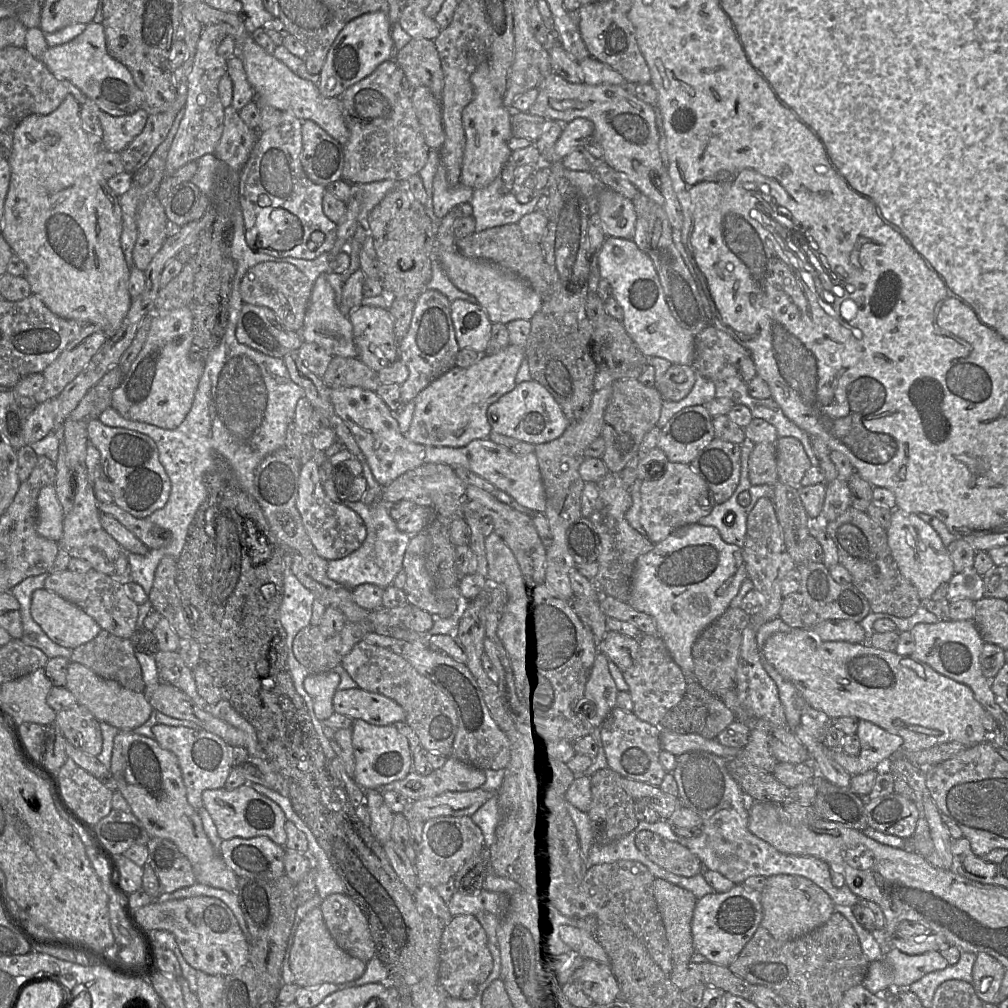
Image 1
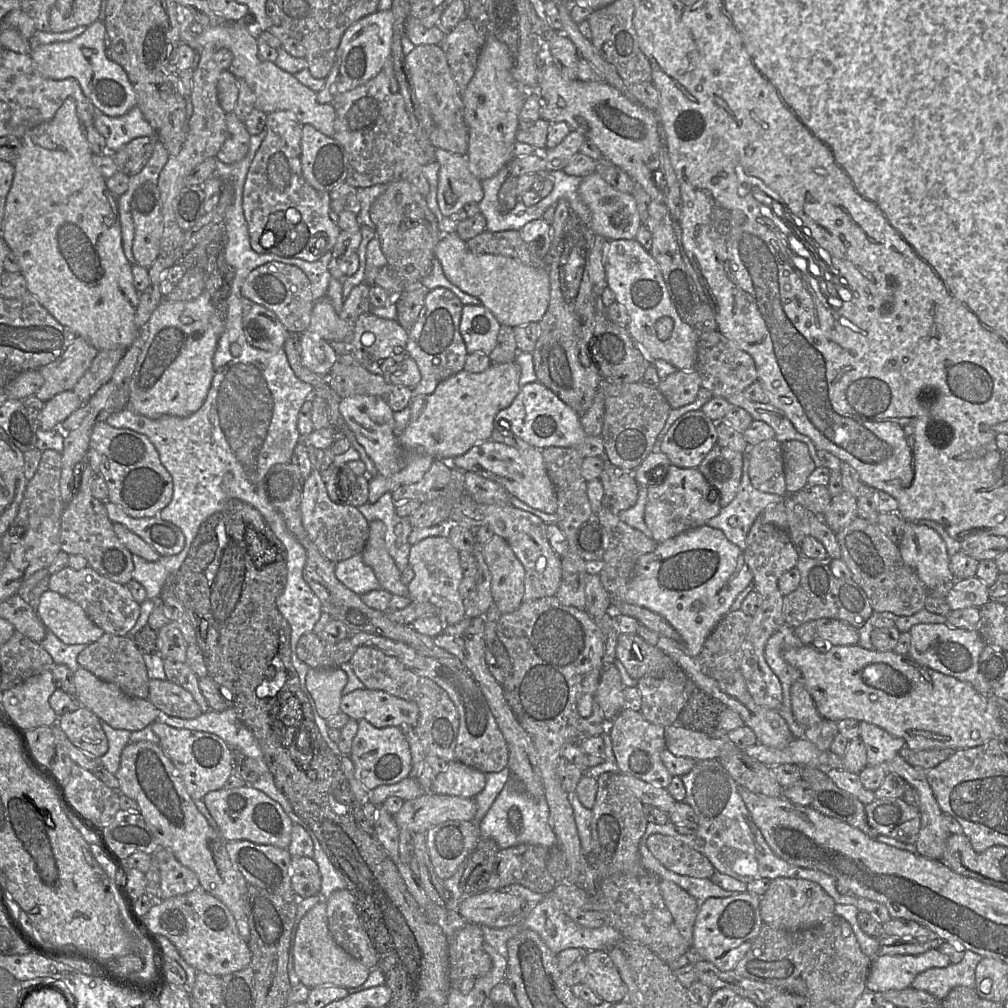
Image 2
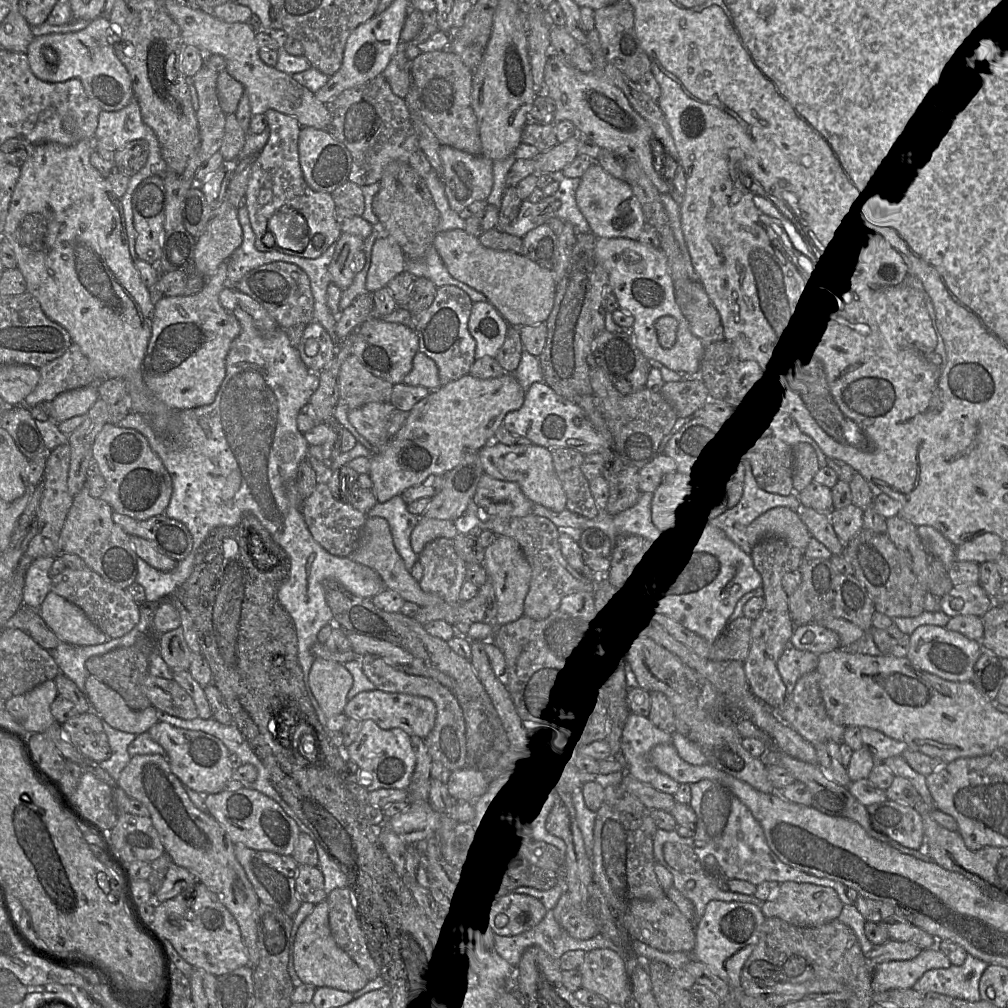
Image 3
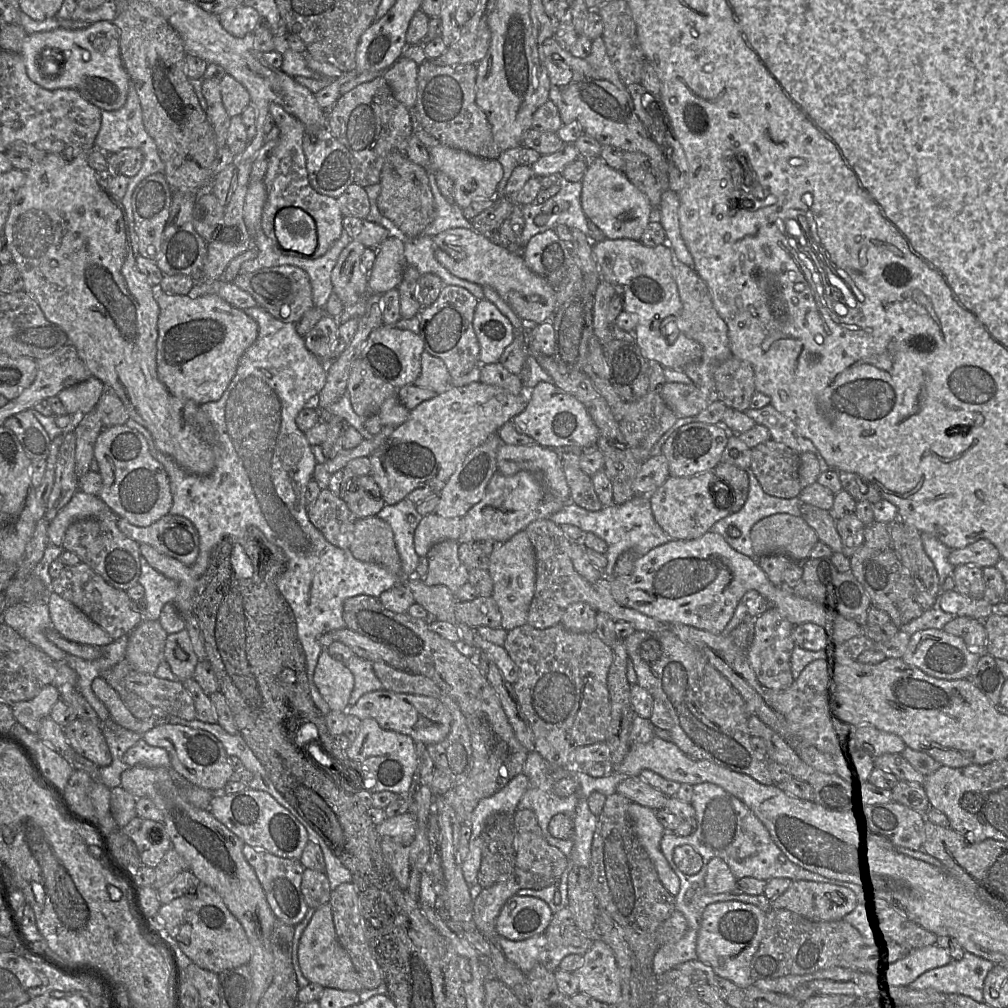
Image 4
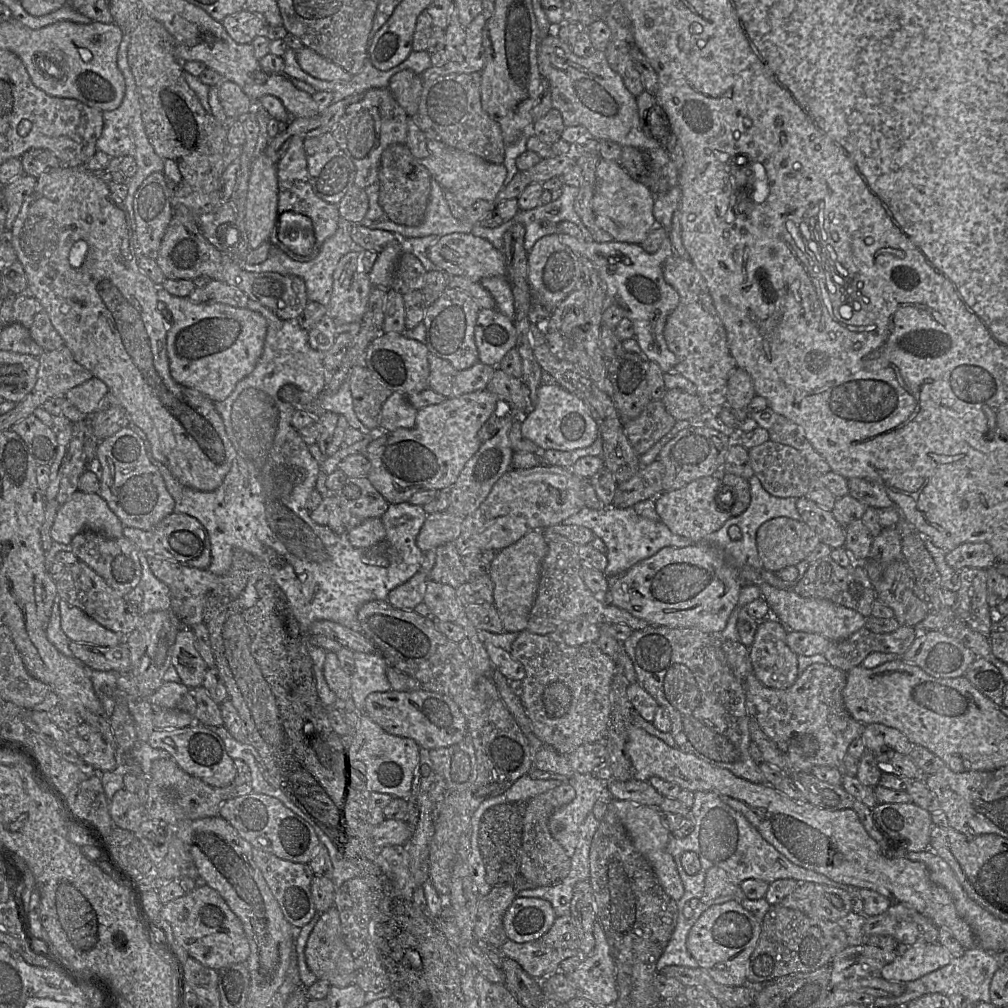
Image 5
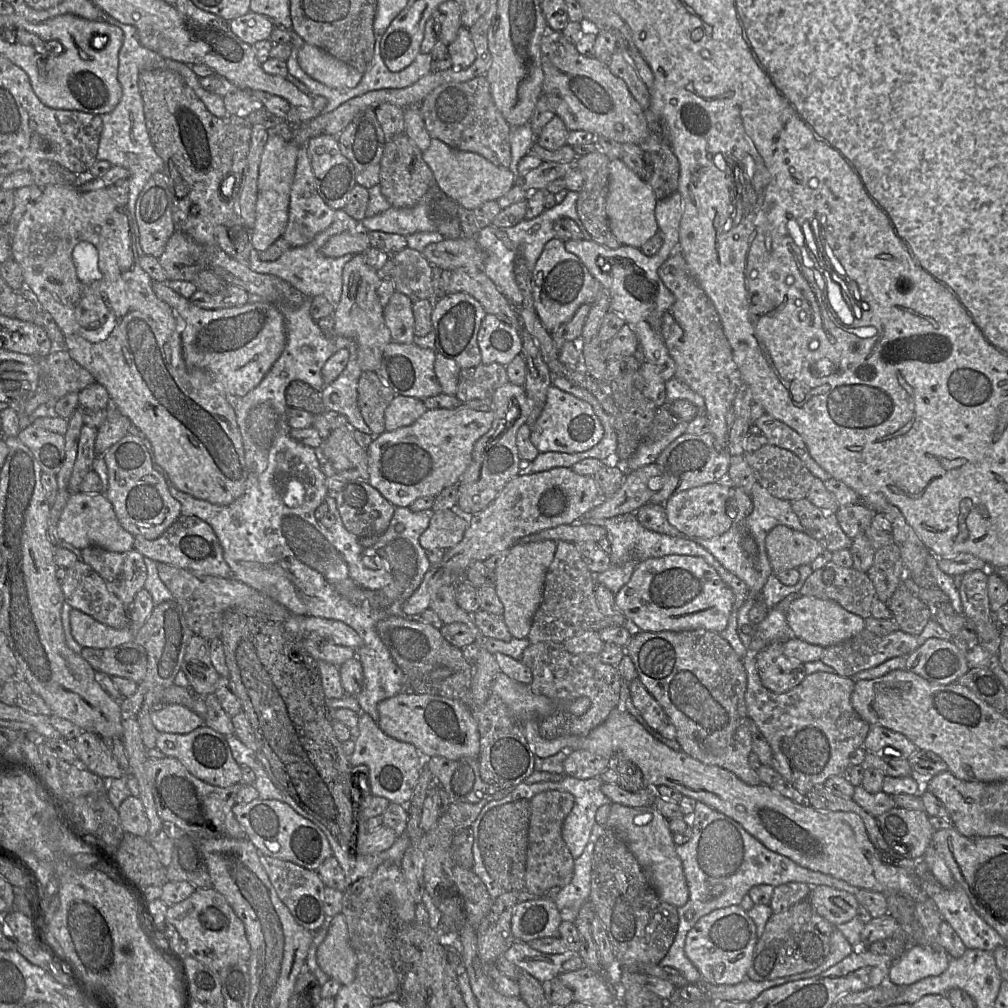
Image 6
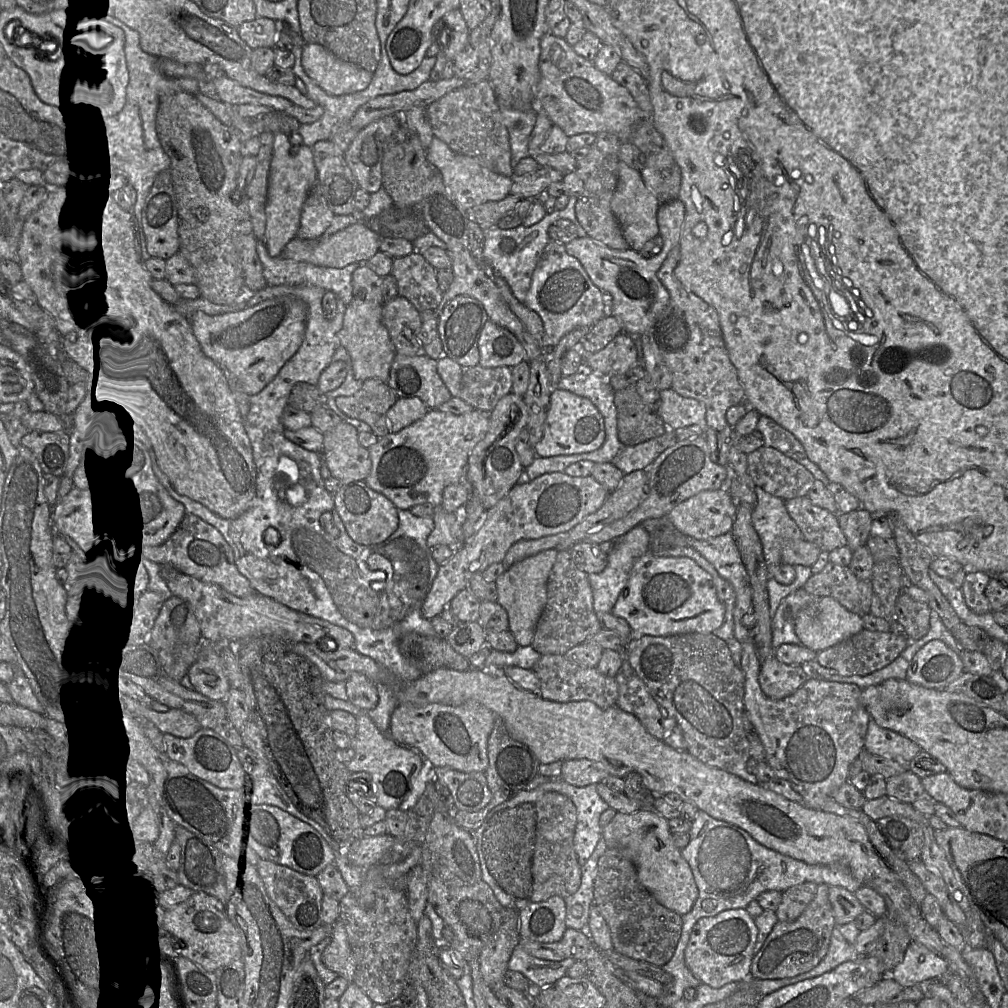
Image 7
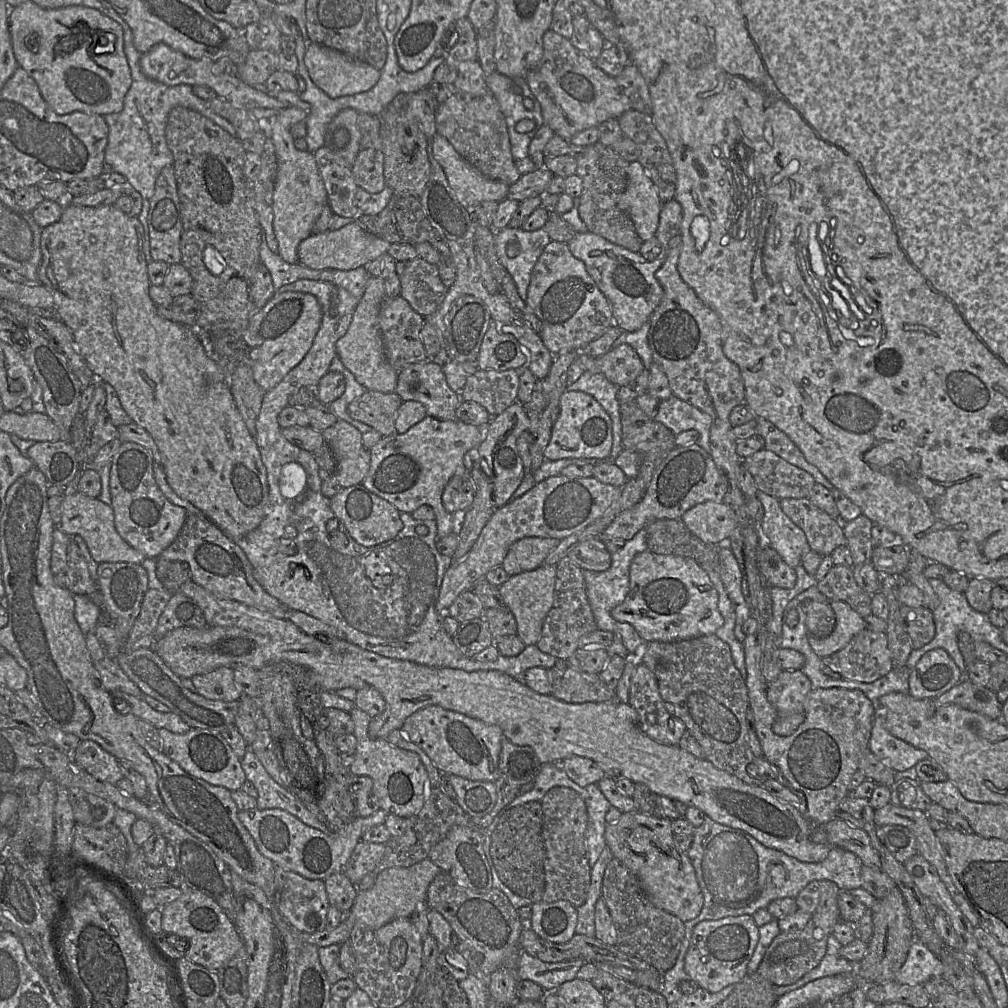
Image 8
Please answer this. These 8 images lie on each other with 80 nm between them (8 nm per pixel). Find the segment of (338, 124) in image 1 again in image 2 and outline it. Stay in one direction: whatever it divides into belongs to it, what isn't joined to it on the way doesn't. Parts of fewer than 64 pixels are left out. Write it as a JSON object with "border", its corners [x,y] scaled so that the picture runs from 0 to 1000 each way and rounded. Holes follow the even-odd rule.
{"border":[[[178,7],[177,14],[178,32],[180,41],[187,44],[196,52],[201,47],[224,48],[229,51],[231,60],[227,70],[235,77],[244,81],[253,94],[252,107],[263,112],[271,110],[286,110],[295,116],[300,124],[308,123],[320,133],[329,136],[331,132],[332,108],[328,102],[317,102],[314,92],[296,80],[292,74],[277,67],[274,63],[262,60],[257,55],[255,32],[252,32],[241,21],[226,22],[219,25],[211,25],[204,17],[193,17],[191,13]]]}

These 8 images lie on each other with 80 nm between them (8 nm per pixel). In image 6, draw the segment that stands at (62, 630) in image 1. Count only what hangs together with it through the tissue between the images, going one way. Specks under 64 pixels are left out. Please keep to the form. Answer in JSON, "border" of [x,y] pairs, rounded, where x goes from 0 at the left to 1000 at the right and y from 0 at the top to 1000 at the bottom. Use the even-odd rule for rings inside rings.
{"border":[[[73,603],[69,606],[69,623],[71,631],[81,642],[112,643],[132,635],[127,622],[111,623]]]}

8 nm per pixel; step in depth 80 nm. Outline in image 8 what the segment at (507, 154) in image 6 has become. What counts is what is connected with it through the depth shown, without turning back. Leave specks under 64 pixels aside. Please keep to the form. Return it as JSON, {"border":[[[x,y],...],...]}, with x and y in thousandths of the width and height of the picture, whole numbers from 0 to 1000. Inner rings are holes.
{"border":[[[484,91],[477,95],[448,92],[436,103],[432,114],[433,132],[441,136],[451,149],[480,175],[504,184],[517,175],[507,153],[505,131],[496,105]]]}

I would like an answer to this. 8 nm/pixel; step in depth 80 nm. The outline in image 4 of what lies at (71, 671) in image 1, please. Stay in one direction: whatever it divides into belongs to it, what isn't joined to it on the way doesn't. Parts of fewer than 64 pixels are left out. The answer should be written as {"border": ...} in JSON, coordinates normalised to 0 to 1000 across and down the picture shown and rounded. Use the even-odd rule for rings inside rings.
{"border":[[[95,672],[90,679],[91,686],[105,700],[109,713],[116,719],[135,726],[144,728],[159,717],[167,717],[161,707],[154,708],[145,714],[135,712],[124,699],[119,689],[101,673]]]}

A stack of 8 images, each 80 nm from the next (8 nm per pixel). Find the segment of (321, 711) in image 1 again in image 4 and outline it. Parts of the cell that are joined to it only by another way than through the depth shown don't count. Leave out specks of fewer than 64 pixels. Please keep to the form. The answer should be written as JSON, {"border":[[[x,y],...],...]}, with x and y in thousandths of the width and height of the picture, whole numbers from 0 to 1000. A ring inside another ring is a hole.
{"border":[[[321,644],[316,651],[311,675],[328,705],[343,706],[351,682],[351,671],[338,656]]]}

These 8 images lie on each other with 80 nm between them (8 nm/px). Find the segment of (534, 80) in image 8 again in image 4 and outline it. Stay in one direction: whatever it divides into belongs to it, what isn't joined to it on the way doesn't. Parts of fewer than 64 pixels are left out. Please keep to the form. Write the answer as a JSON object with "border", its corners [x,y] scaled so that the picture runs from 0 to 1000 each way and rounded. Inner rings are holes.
{"border":[[[549,37],[541,41],[539,45],[540,64],[546,80],[545,99],[554,107],[559,123],[572,121],[577,126],[579,133],[591,138],[597,144],[606,144],[618,151],[635,151],[641,154],[652,178],[652,169],[657,170],[658,148],[645,137],[643,130],[632,115],[622,86],[602,56],[598,39],[593,37],[586,42],[585,55],[580,59],[575,59],[557,48]]]}

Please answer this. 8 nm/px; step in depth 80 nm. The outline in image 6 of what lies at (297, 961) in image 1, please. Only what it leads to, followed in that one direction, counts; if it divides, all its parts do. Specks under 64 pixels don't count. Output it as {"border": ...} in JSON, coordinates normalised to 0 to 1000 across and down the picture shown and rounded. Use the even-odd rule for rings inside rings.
{"border":[[[340,907],[326,912],[324,927],[314,940],[313,952],[318,962],[328,971],[344,977],[353,971],[354,948],[347,938]]]}

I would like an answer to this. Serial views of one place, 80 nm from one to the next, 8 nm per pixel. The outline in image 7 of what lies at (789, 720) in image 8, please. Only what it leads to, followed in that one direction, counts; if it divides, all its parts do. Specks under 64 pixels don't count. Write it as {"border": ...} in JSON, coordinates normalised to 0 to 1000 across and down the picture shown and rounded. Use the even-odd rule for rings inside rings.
{"border":[[[769,650],[755,657],[753,679],[757,688],[767,694],[784,690],[801,675],[795,660],[778,659]]]}

